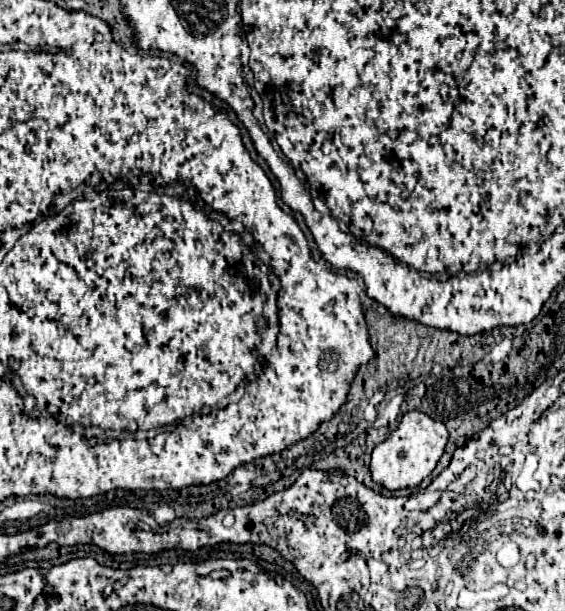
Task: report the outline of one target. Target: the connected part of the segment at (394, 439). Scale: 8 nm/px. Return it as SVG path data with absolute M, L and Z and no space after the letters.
M409 411L401 417L399 427L373 449L371 455L371 477L375 483L389 491L417 487L439 463L447 445L447 427L441 421L431 419L421 411Z

